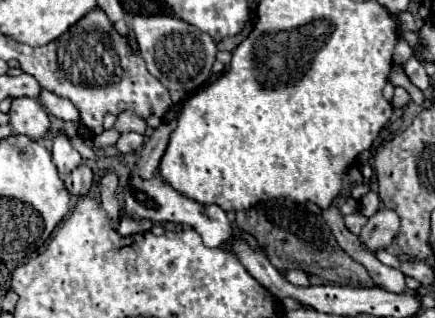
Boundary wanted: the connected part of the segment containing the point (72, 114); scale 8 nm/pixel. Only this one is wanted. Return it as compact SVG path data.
M40 91L38 95L38 101L52 113L56 115L58 119L64 119L64 121L78 121L78 109L68 101L68 99L62 99L50 91Z

